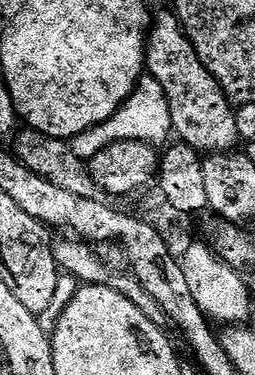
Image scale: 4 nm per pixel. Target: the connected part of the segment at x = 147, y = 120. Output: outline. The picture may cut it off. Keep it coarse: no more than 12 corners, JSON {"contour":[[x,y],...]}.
{"contour":[[144,74],[108,120],[70,145],[89,161],[113,142],[159,146],[171,111],[157,78]]}

